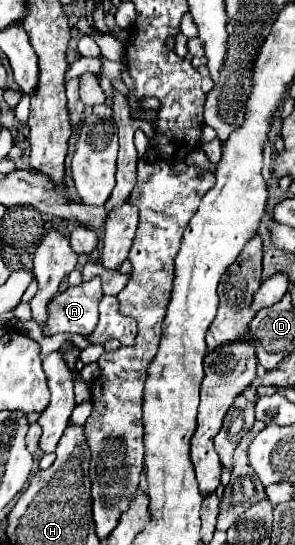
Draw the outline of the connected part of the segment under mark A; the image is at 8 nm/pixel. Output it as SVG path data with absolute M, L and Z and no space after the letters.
M98 278L82 282L80 286L68 288L54 296L48 306L48 322L42 328L44 336L52 336L58 332L88 336L98 324L98 304L102 296L104 292Z

